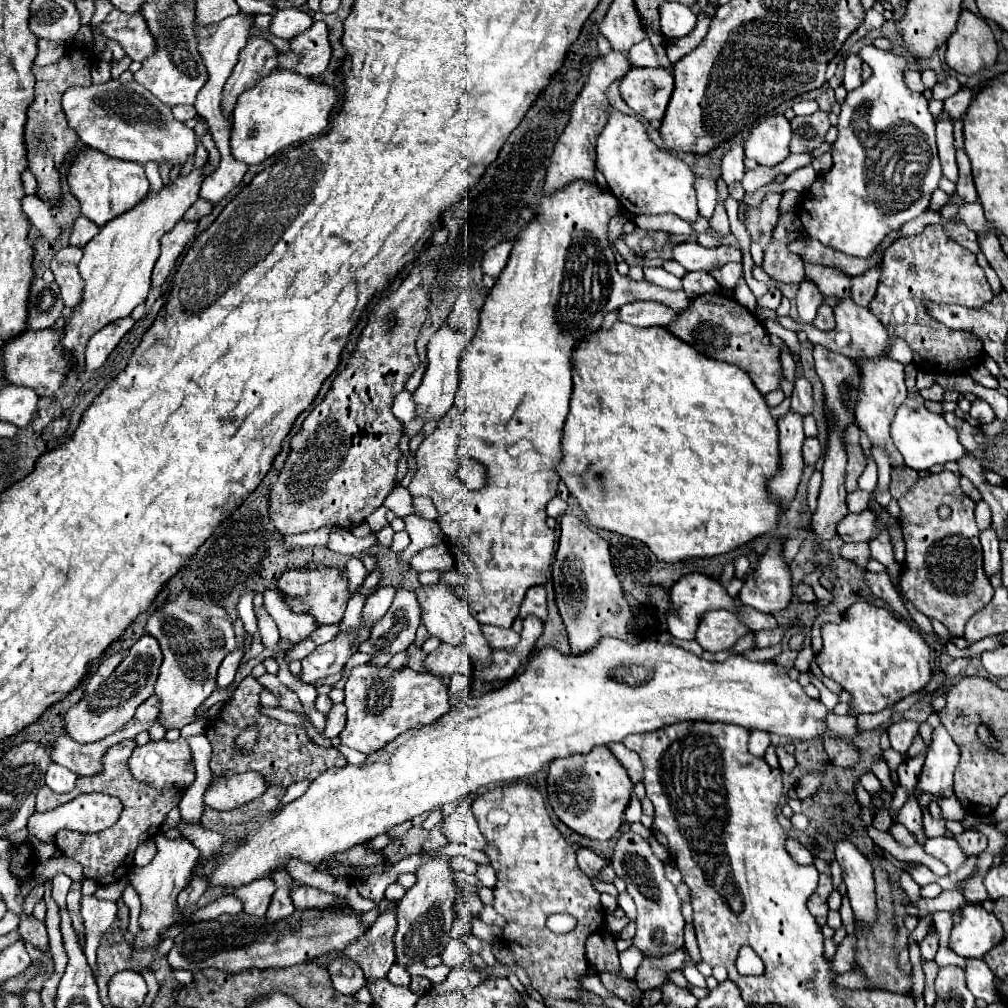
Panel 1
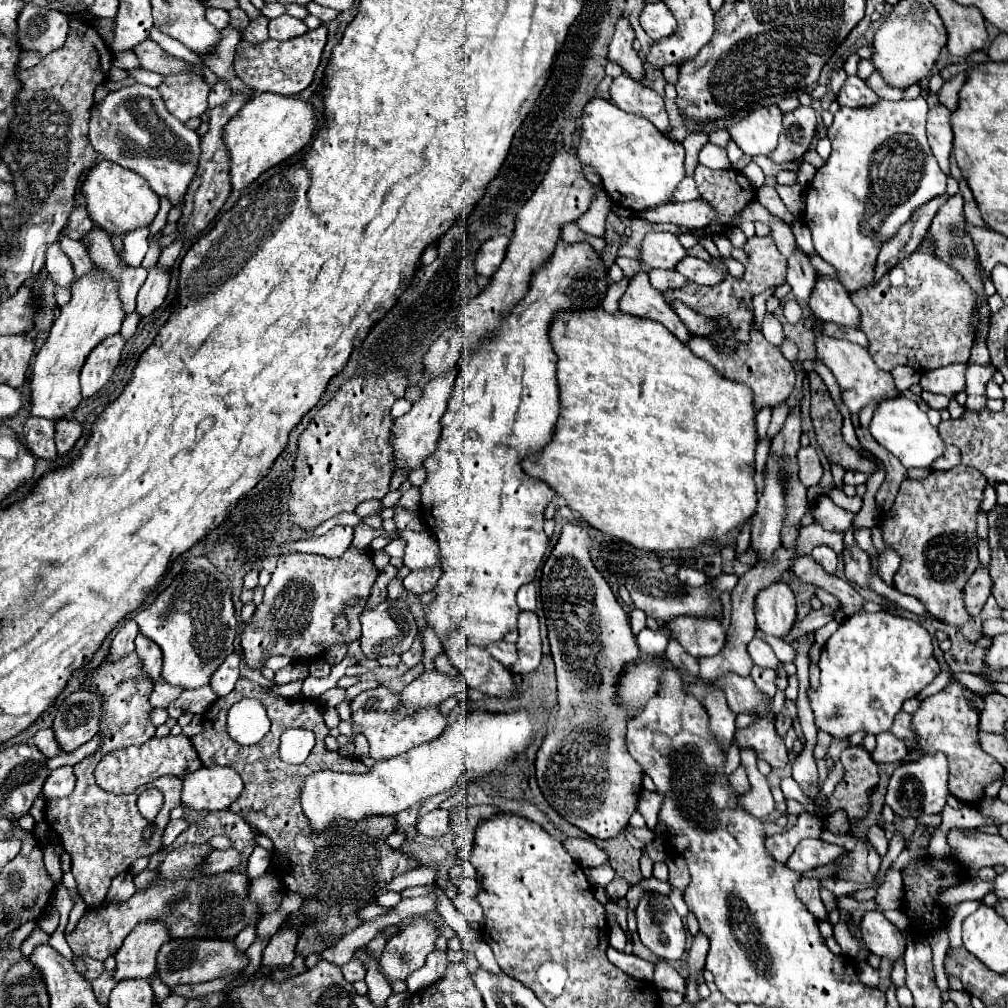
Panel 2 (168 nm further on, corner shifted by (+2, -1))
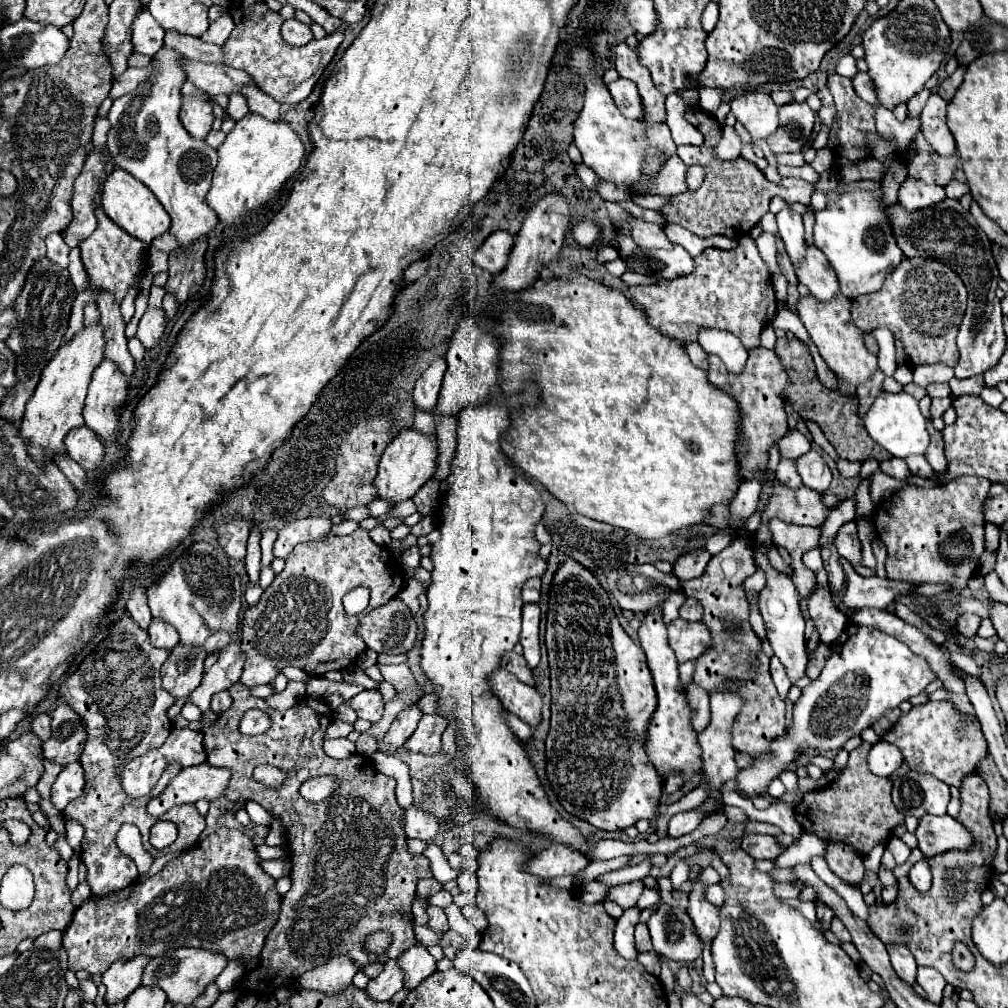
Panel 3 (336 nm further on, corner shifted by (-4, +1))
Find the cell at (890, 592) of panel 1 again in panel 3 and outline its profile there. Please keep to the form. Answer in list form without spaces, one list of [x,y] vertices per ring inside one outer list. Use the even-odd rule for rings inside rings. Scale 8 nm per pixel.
[[[845,523],[835,537],[837,543],[837,551],[841,557],[845,557],[853,567],[863,563],[863,555],[861,555],[861,541],[857,537],[857,527],[855,523]]]

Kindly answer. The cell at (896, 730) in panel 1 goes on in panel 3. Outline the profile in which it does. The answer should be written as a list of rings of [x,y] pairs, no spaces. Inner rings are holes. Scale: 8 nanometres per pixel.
[[[879,741],[869,751],[867,763],[869,763],[869,769],[873,773],[877,773],[881,777],[889,777],[903,763],[903,755],[901,755],[901,751],[893,743]]]

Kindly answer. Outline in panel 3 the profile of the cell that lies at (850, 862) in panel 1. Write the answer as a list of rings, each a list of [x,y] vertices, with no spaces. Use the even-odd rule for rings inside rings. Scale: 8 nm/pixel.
[[[891,943],[887,945],[887,953],[891,957],[891,965],[895,969],[895,973],[909,985],[915,983],[915,975],[917,975],[917,963],[915,963],[915,957],[913,953],[905,947],[905,945],[897,945],[897,943]]]

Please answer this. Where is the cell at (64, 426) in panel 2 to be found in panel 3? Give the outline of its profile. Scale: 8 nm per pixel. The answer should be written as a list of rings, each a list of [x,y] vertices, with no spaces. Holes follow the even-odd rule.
[[[75,427],[65,435],[65,449],[85,471],[95,469],[103,459],[103,445],[89,427]]]

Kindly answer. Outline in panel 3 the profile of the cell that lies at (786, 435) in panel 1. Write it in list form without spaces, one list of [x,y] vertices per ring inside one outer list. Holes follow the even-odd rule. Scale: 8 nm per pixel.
[[[757,555],[757,565],[761,569],[765,569],[765,573],[767,573],[767,587],[765,587],[765,591],[761,591],[761,597],[759,597],[759,609],[761,609],[765,627],[767,627],[767,639],[771,643],[775,655],[779,657],[779,661],[787,667],[789,679],[797,681],[799,677],[805,675],[805,667],[807,667],[807,651],[805,651],[805,635],[803,635],[805,633],[805,617],[799,607],[799,593],[791,581],[791,577],[775,571],[763,555]]]

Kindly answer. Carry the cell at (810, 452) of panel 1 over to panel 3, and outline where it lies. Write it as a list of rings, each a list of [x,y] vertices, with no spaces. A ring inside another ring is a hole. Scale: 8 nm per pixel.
[[[809,451],[797,459],[797,471],[803,479],[805,487],[817,489],[817,491],[827,491],[831,483],[831,471],[825,463],[825,459],[817,451]]]

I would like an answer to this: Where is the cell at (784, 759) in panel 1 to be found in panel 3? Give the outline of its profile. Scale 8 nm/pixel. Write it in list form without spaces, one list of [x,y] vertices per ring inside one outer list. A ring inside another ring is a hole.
[[[737,537],[727,549],[711,557],[701,577],[681,581],[681,585],[685,585],[687,597],[695,597],[703,605],[703,623],[709,625],[713,633],[713,649],[707,649],[697,659],[693,679],[697,679],[697,683],[709,693],[713,693],[713,689],[721,689],[721,685],[733,685],[733,689],[741,689],[741,693],[749,697],[733,725],[733,747],[757,759],[771,753],[771,743],[785,735],[785,701],[777,695],[769,673],[769,657],[761,651],[761,641],[749,625],[749,605],[741,591],[741,583],[753,575],[757,567],[747,543],[749,541],[745,537]]]

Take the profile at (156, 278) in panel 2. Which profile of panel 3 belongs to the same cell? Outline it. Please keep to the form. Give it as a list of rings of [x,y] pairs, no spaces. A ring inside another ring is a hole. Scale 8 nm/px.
[[[147,307],[137,329],[137,337],[145,347],[153,347],[159,343],[159,337],[165,331],[165,311],[157,307]]]

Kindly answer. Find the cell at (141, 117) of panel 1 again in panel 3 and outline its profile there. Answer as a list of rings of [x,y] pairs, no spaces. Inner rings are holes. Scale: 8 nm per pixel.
[[[169,49],[169,59],[161,57],[159,67],[151,75],[149,81],[141,83],[133,93],[127,93],[113,101],[107,119],[111,123],[111,129],[107,133],[107,149],[115,161],[117,167],[125,169],[133,177],[137,177],[141,183],[145,183],[155,197],[161,201],[165,211],[171,217],[171,233],[179,239],[179,247],[189,245],[191,241],[209,235],[217,225],[217,215],[207,205],[207,191],[211,187],[211,177],[217,167],[217,149],[209,147],[203,139],[191,137],[185,127],[179,121],[179,109],[181,109],[181,83],[185,81],[185,73],[179,69],[177,59],[181,59],[179,53],[173,53]]]

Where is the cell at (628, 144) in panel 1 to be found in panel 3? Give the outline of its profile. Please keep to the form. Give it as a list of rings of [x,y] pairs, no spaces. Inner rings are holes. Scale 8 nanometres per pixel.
[[[573,45],[567,65],[581,75],[585,81],[585,105],[575,121],[575,135],[573,143],[583,155],[583,163],[591,167],[601,179],[611,181],[617,189],[633,191],[635,183],[651,183],[655,181],[655,175],[647,175],[643,171],[647,153],[653,149],[663,155],[663,161],[673,157],[677,153],[677,145],[671,139],[671,131],[667,123],[657,125],[645,125],[641,121],[633,121],[621,115],[617,109],[611,93],[607,91],[605,83],[593,75],[593,55],[583,45]]]

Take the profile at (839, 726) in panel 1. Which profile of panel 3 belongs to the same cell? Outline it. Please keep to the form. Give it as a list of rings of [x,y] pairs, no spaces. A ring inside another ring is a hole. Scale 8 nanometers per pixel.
[[[821,643],[811,655],[809,655],[809,663],[807,663],[807,675],[819,675],[825,661],[829,659],[829,647],[825,643]]]

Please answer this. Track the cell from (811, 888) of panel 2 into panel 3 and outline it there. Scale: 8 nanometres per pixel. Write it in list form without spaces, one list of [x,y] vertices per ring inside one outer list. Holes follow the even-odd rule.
[[[779,883],[777,885],[777,893],[783,899],[797,899],[801,895],[801,889],[795,883]]]

